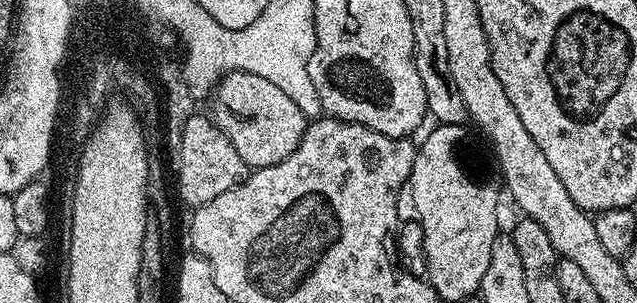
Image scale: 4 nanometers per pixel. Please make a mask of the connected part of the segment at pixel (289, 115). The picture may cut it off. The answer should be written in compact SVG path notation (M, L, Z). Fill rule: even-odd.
M225 72L215 88L210 119L231 142L234 150L238 150L238 158L242 158L242 162L248 165L249 169L274 166L294 154L294 150L302 142L310 120L302 114L302 110L298 110L298 106L294 106L290 98L286 98L282 90L278 90L278 86L274 86L274 82L266 82L266 78L258 78L258 74L249 72Z

